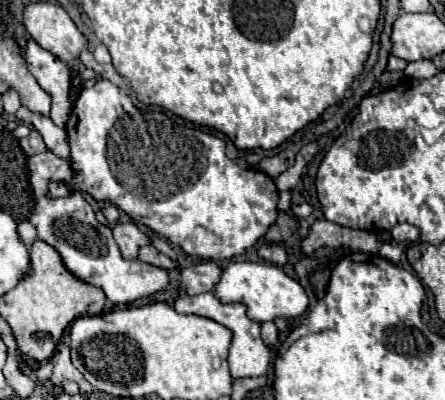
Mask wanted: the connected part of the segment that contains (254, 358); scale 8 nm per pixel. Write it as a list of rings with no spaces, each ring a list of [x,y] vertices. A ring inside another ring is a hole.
[[[200,293],[200,295],[192,295],[192,297],[180,295],[174,301],[174,309],[178,313],[192,313],[192,315],[208,317],[232,331],[232,343],[230,343],[230,351],[228,351],[228,365],[230,365],[232,379],[266,375],[268,365],[270,365],[270,349],[266,347],[266,343],[260,337],[260,325],[246,315],[244,305],[222,305],[212,293]]]

